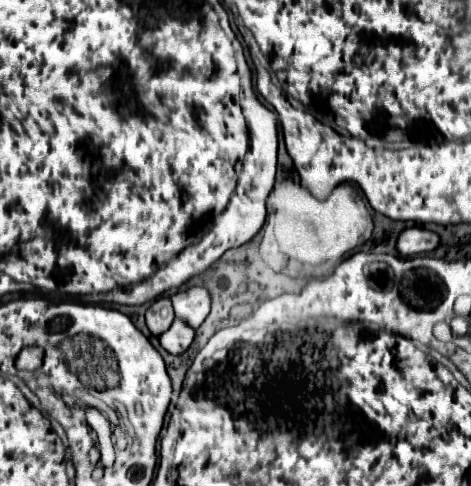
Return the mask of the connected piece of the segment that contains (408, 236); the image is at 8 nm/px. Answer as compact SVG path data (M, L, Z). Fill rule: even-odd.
M408 228L398 238L398 252L402 256L416 256L432 252L440 246L440 236L422 228Z

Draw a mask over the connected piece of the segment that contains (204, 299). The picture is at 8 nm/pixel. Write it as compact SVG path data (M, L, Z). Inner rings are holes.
M202 286L180 290L170 300L174 304L176 318L180 318L182 322L188 322L188 326L194 330L206 320L210 312L210 294Z

